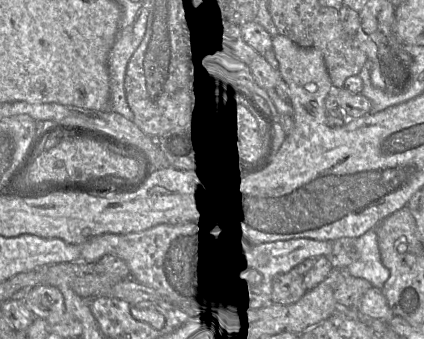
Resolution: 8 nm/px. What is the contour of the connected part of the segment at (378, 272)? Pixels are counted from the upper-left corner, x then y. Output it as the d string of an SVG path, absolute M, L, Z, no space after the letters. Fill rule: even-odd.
M375 228L354 241L354 250L356 260L345 269L345 272L353 277L363 278L373 287L381 289L390 272L381 261Z

